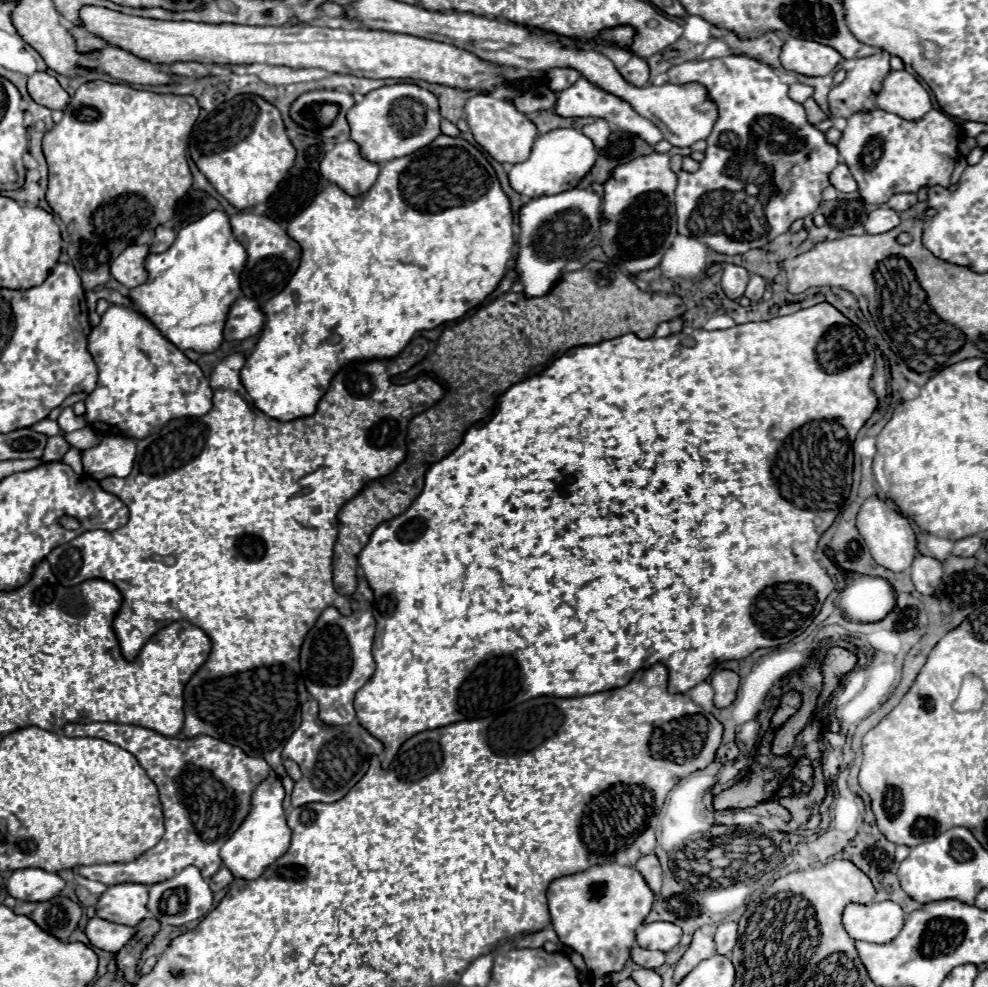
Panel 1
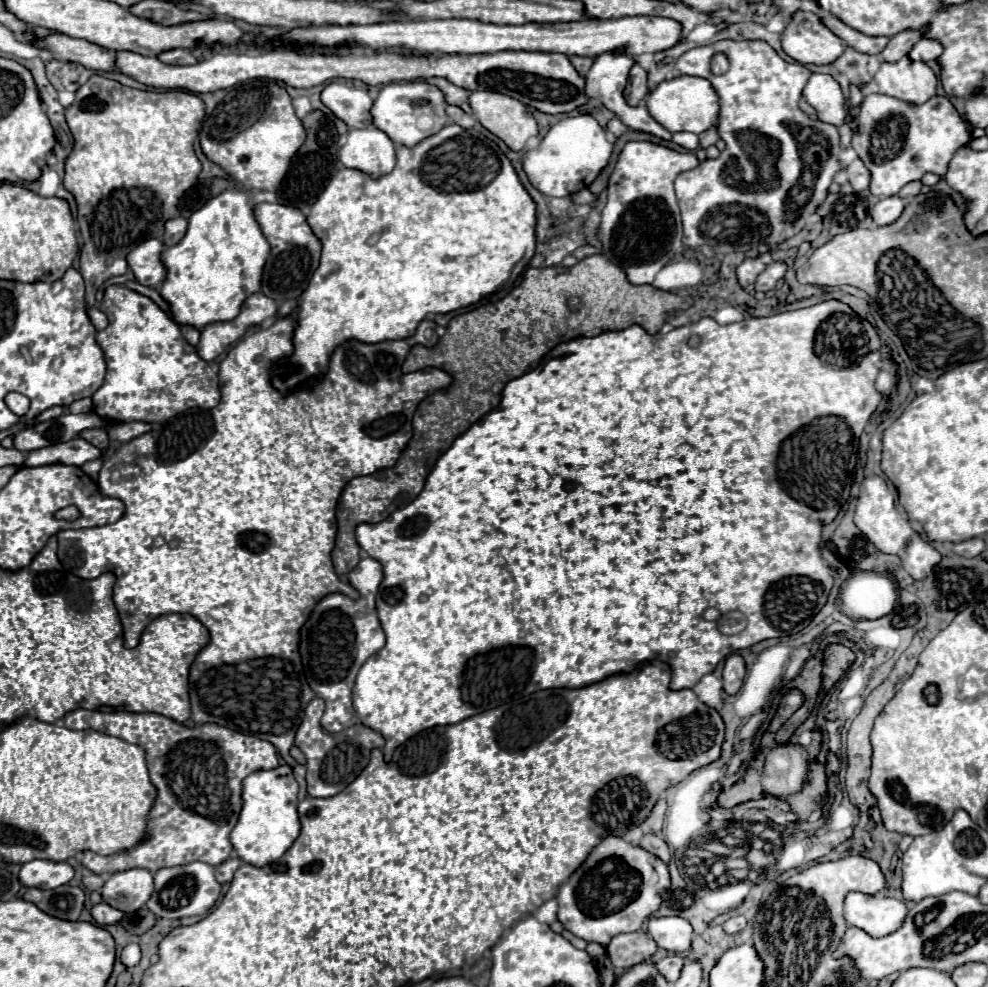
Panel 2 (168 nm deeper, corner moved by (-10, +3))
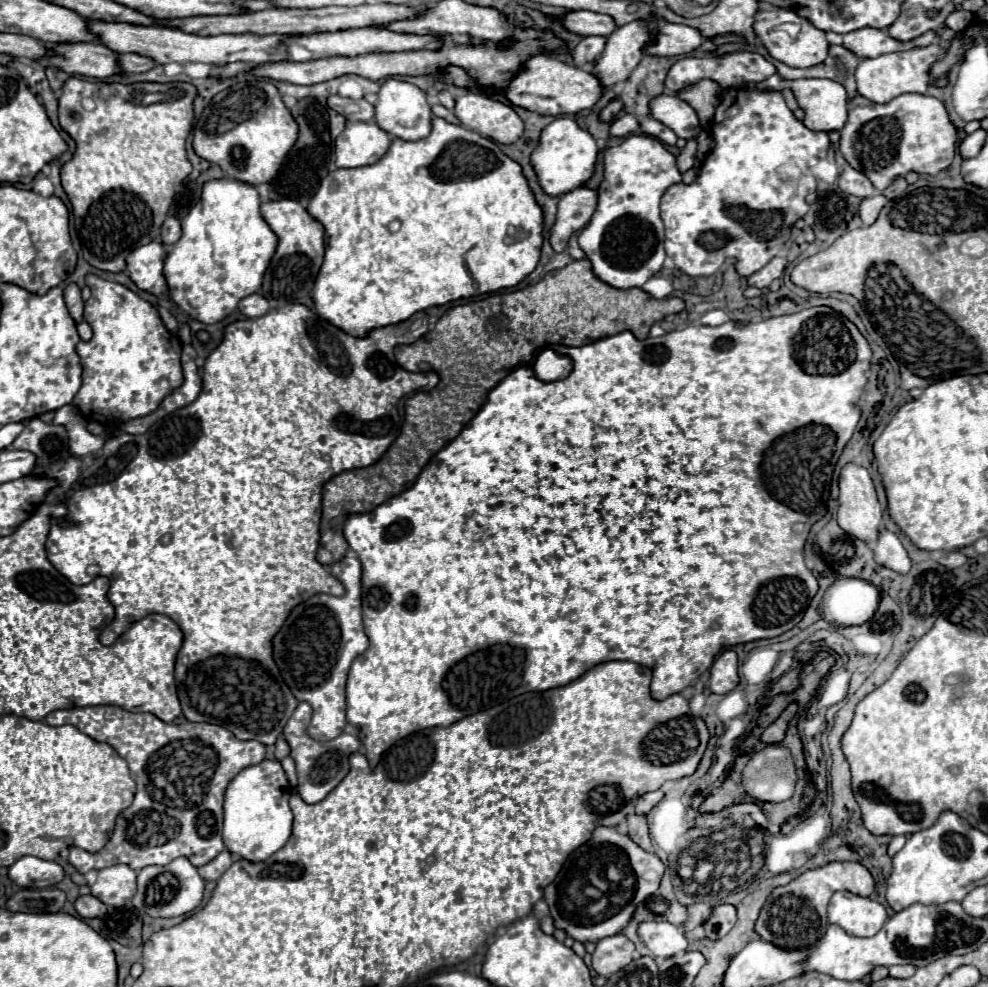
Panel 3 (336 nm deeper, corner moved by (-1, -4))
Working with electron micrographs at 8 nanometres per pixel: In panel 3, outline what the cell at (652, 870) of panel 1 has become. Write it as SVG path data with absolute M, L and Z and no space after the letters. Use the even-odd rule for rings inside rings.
M631 813L629 817L627 817L627 835L641 847L641 849L645 849L645 851L653 851L653 847L651 847L651 839L649 839L649 833L647 833L647 819L645 817L639 817L639 815L635 815L635 813Z

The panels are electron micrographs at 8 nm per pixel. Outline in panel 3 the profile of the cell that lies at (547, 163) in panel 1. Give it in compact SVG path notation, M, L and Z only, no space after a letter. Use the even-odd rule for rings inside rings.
M561 117L561 119L551 121L543 129L539 145L531 153L531 167L535 169L541 189L551 197L561 197L577 187L583 187L591 179L595 171L597 155L599 155L599 149L593 135L581 129L575 119Z

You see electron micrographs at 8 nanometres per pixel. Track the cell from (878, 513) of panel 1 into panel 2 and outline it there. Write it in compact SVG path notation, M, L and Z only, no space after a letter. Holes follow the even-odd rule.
M866 476L860 484L860 494L858 494L858 504L856 504L856 514L854 514L854 524L878 546L878 550L886 554L898 554L902 552L902 546L906 546L906 538L910 538L912 524L906 516L904 510L900 510L894 502L892 492L888 490L888 484L880 476Z

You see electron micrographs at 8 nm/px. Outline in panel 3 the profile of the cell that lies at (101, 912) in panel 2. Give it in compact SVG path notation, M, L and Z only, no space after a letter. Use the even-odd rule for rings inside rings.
M93 895L79 897L75 901L75 909L83 919L99 919L99 917L103 917L107 913L107 907L99 899L95 899Z

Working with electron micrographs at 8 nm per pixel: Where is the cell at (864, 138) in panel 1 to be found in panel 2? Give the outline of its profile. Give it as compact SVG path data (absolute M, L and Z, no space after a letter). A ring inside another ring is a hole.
M868 94L860 106L858 126L852 136L852 148L872 174L870 192L880 198L898 194L904 184L920 180L926 172L944 176L954 152L968 142L968 126L946 96L932 96L924 104L912 106L884 94Z

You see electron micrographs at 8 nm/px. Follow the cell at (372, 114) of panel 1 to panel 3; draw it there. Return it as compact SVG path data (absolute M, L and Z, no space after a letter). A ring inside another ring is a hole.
M387 79L377 93L375 123L381 129L385 129L385 133L389 133L391 137L397 137L397 139L403 139L403 141L417 141L417 139L427 137L431 133L433 113L431 113L431 107L427 103L425 93L419 87L415 87L407 81Z

